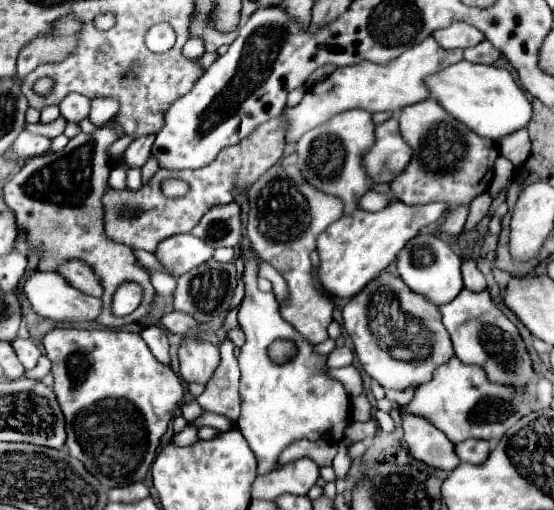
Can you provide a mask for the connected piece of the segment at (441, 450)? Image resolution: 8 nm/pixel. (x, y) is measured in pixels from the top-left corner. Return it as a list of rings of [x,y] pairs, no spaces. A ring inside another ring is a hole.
[[[381,399],[377,401],[379,409],[389,413],[389,411],[399,411],[403,419],[403,431],[405,431],[405,441],[409,445],[409,451],[415,459],[431,465],[431,467],[441,467],[445,471],[453,471],[461,461],[455,455],[453,443],[447,439],[443,431],[433,427],[425,417],[407,413],[403,405]]]

